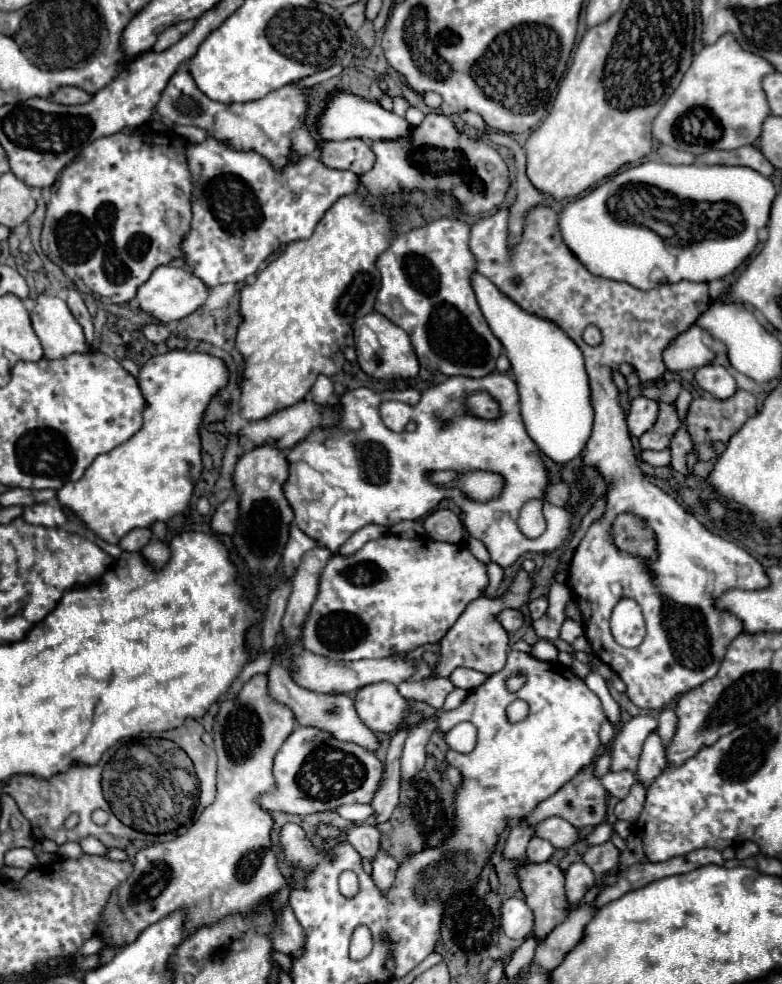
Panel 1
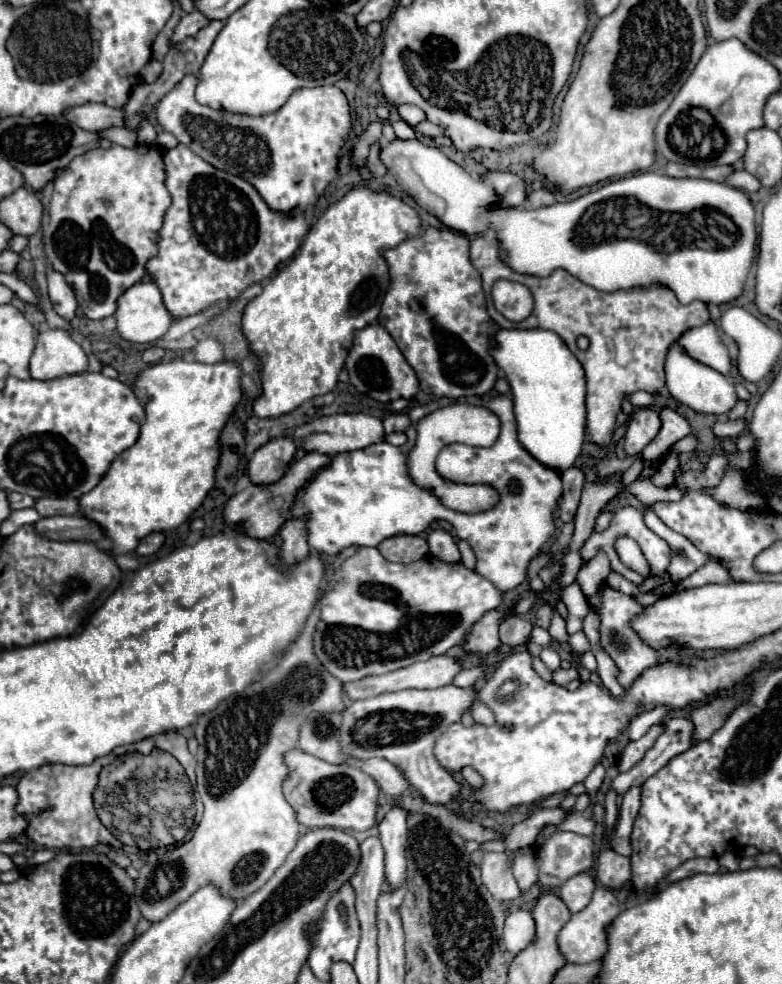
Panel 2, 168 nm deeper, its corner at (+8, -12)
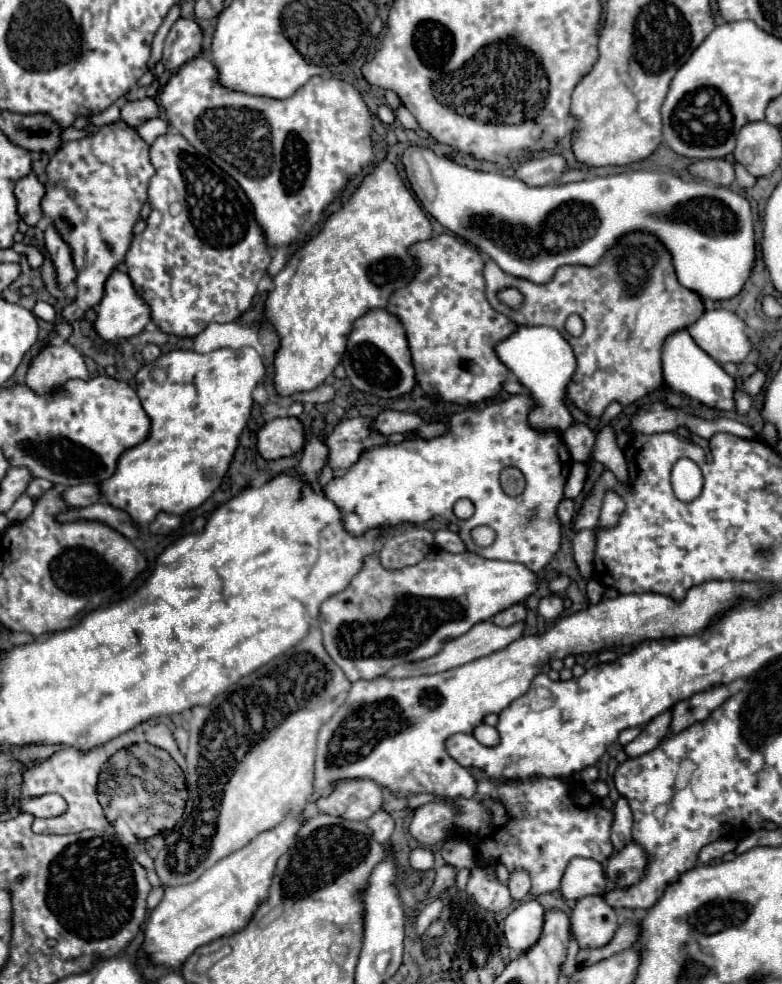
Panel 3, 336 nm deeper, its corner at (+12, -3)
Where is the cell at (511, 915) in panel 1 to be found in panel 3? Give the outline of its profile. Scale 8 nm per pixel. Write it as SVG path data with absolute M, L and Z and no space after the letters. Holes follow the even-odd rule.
M522 901L504 921L504 935L516 953L524 953L542 935L546 909L536 901Z

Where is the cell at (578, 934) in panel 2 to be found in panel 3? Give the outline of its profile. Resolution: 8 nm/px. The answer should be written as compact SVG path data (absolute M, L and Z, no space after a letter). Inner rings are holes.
M602 895L580 899L570 915L570 923L580 947L604 947L618 929L616 911Z

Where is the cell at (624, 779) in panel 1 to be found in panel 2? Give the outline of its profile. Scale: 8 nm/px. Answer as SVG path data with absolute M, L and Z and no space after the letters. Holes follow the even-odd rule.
M670 718L668 722L664 722L664 732L658 736L654 746L634 768L618 774L612 780L610 790L622 796L626 794L628 788L644 784L644 780L648 780L652 774L664 768L672 758L690 748L690 736L692 736L692 722L688 718Z

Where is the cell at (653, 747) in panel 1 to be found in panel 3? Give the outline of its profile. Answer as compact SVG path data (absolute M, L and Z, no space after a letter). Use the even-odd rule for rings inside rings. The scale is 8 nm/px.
M624 797L618 799L614 807L614 825L612 825L612 845L616 851L622 851L628 843L632 843L632 811Z

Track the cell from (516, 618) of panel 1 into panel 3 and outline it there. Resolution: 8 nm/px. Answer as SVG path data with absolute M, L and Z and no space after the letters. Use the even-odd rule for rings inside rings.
M512 605L512 607L504 609L504 611L500 611L498 615L494 615L492 623L496 623L498 627L510 627L510 625L520 623L520 621L524 621L524 619L526 619L526 609L524 609L524 605Z

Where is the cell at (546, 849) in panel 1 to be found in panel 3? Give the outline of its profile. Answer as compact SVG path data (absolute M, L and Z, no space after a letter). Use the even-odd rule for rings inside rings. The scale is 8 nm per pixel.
M514 871L510 873L510 883L508 883L510 895L514 901L522 901L528 897L530 891L530 875L526 871Z

